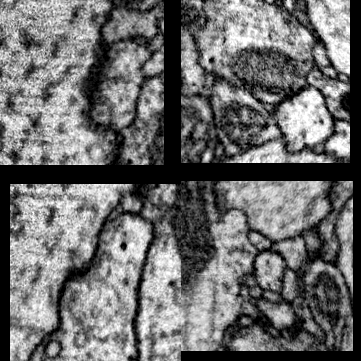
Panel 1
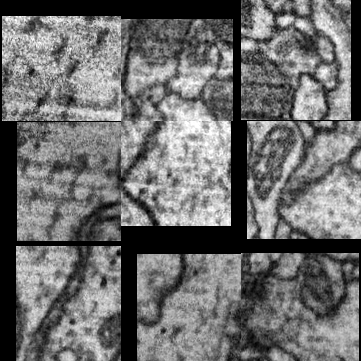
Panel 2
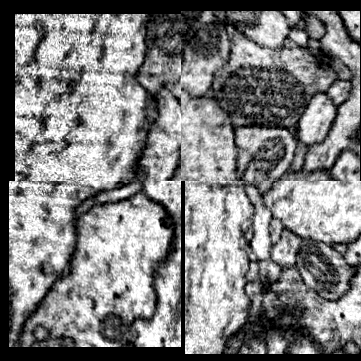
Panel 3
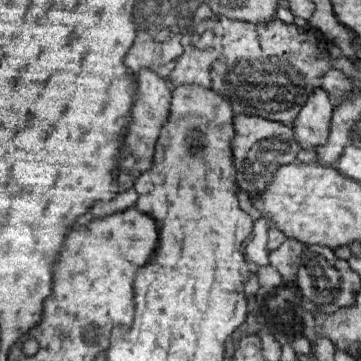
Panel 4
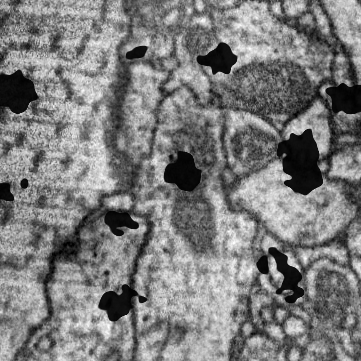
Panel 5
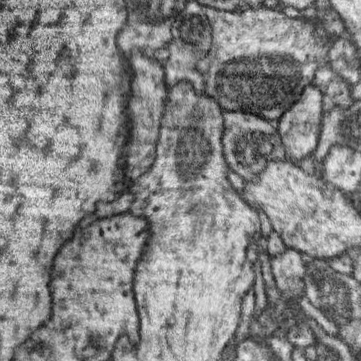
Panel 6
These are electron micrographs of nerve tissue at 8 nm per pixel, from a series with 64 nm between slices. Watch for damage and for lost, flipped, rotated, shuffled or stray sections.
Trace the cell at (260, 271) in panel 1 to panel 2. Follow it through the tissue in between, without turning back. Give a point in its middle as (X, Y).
(293, 259)

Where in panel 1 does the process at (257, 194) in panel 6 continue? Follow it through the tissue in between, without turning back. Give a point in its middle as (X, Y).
(290, 199)

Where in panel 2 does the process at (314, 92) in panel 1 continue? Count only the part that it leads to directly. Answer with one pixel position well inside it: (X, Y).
(309, 107)

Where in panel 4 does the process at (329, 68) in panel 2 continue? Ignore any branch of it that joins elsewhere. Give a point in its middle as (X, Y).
(335, 83)

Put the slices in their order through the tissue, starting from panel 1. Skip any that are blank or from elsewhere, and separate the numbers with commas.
1, 5, 6, 4, 3, 2

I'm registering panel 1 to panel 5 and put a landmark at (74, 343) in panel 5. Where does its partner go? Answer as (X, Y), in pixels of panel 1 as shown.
(78, 352)

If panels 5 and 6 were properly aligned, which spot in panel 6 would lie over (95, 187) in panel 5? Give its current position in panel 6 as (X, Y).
(95, 193)

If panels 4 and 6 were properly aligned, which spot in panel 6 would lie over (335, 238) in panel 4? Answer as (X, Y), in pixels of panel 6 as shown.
(336, 251)

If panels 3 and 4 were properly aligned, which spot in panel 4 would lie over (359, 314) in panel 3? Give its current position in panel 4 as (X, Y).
(351, 328)

